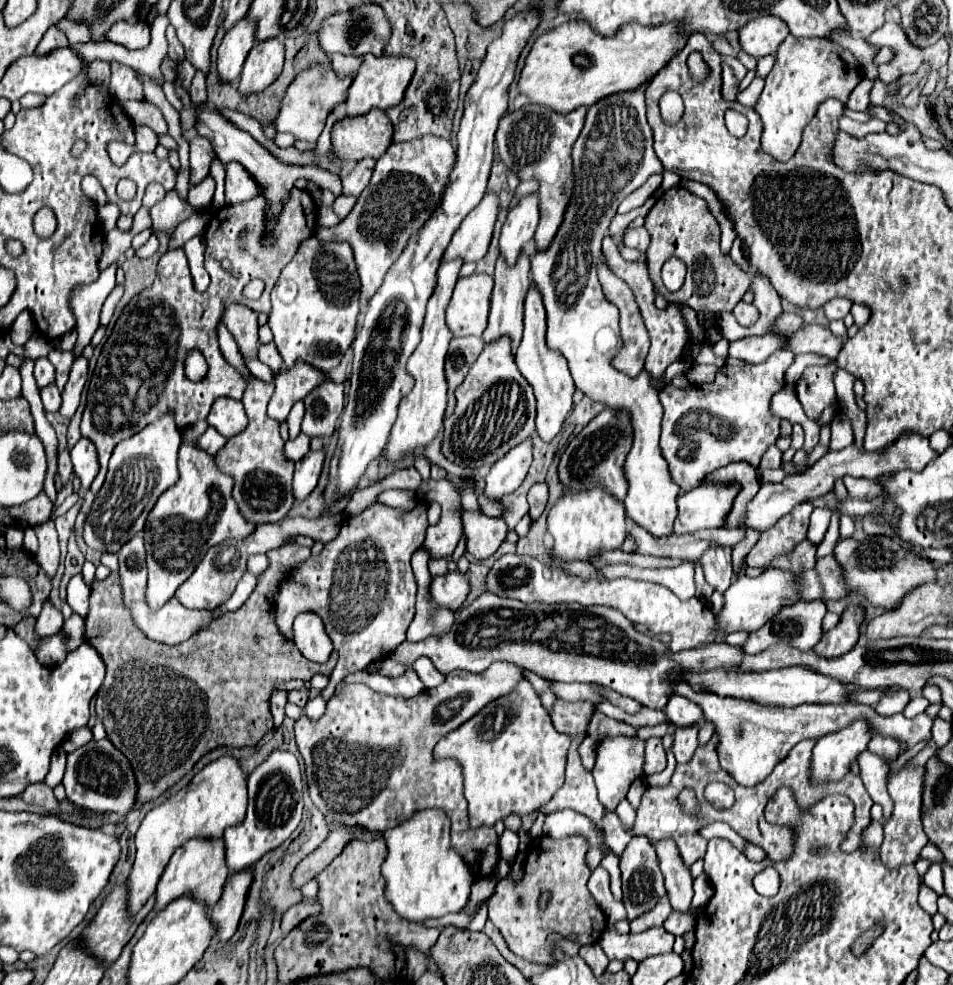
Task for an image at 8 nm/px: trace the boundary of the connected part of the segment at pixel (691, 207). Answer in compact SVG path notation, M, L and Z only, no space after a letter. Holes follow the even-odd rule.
M676 186L662 194L662 198L652 206L650 214L646 216L644 228L650 234L650 244L646 250L648 256L648 272L660 294L672 304L686 304L694 312L710 312L722 314L732 312L732 308L742 300L742 296L750 288L750 276L734 264L730 254L720 250L718 240L718 224L714 216L708 212L708 206L702 198L690 194L688 190ZM668 258L680 258L688 266L688 274L684 286L678 292L668 292L660 280L662 264Z

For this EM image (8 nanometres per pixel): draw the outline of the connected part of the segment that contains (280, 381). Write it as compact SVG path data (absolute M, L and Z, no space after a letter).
M294 364L292 370L282 372L276 378L276 390L268 404L268 414L278 422L286 422L292 406L302 400L314 386L318 386L320 380L324 380L324 374L314 370L310 364Z

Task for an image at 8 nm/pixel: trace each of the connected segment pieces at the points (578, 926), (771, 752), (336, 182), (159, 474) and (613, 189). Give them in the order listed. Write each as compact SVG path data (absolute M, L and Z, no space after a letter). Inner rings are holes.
M550 836L534 838L526 850L526 858L522 864L524 874L520 882L504 878L500 884L496 884L494 894L488 898L488 918L502 932L508 948L516 956L546 964L550 956L548 934L560 934L556 946L574 956L578 954L582 942L594 944L604 932L606 916L586 888L586 882L592 874L586 864L588 848L590 844L584 836L570 836L564 840L554 840ZM542 892L554 894L554 900L546 906L546 910L538 908Z
M672 674L672 686L676 694L692 700L704 710L704 718L712 720L716 726L716 734L720 738L718 744L718 756L720 766L730 772L738 784L742 786L754 786L762 782L772 768L788 756L794 744L806 738L820 738L828 732L836 732L850 724L854 718L866 718L872 724L874 732L880 732L884 736L894 736L900 742L906 742L908 748L918 744L920 740L930 740L930 730L934 724L934 718L926 712L908 720L904 714L896 714L890 718L878 716L870 706L860 704L800 704L798 708L782 708L782 706L766 706L752 700L742 698L720 698L710 692L694 692L678 674Z
M208 106L198 108L196 132L200 136L206 136L206 138L212 140L212 144L214 144L216 154L218 154L220 160L236 160L236 162L240 162L250 172L250 176L254 176L254 180L260 184L260 196L266 200L266 212L268 212L266 214L266 238L264 238L264 244L272 244L274 242L274 234L272 234L274 222L280 216L280 210L282 210L284 202L288 200L290 190L292 190L296 178L311 179L322 189L329 189L336 197L342 195L341 179L338 174L313 165L292 166L292 164L280 162L262 144L258 144L248 132L238 130L234 124L230 124L226 118L222 118L218 114L218 110L208 110Z
M170 414L148 424L144 430L122 440L114 448L104 486L96 494L92 510L88 512L84 522L86 546L100 552L116 554L130 538L142 532L158 496L178 482L178 448L180 430L176 428L174 418Z
M642 86L634 92L614 94L588 108L584 130L580 132L572 150L576 184L564 224L560 226L548 250L530 256L530 264L532 280L538 284L538 290L544 296L548 348L558 350L566 358L578 390L592 400L606 404L608 408L628 408L632 414L634 446L626 458L626 480L630 488L624 500L628 518L646 528L652 536L670 536L678 514L676 498L680 494L680 486L674 484L658 446L662 406L646 372L642 372L638 378L628 378L610 364L622 346L618 328L620 314L618 308L604 298L596 274L600 244L620 200L640 188L650 174L660 174L664 168L652 148L654 140L652 128L646 120L644 90L646 88Z

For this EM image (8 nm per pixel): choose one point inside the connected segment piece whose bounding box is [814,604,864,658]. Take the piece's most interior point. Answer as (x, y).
(842, 638)

